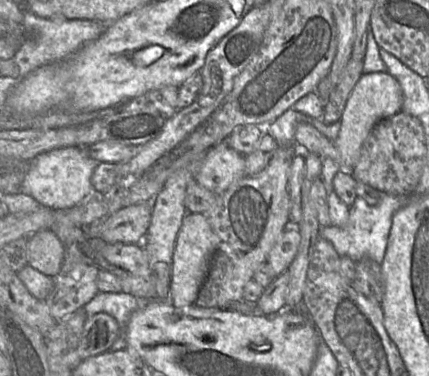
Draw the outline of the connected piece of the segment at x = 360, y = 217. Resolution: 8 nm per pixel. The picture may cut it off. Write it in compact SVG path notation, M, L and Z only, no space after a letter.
M380 192L379 202L370 206L357 195L354 203L349 207L347 222L341 226L321 226L319 236L329 241L340 257L348 256L355 262L369 258L381 264L385 256L392 217L398 209L407 205L409 200L410 196L397 196Z

